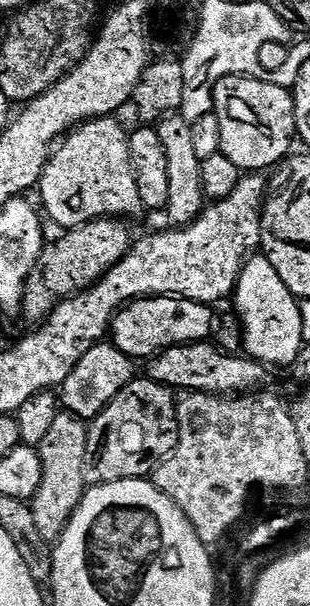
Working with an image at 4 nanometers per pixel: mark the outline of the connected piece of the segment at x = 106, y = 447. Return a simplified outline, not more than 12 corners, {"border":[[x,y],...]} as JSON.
{"border":[[137,376],[88,427],[89,486],[148,479],[177,447],[177,398]]}

